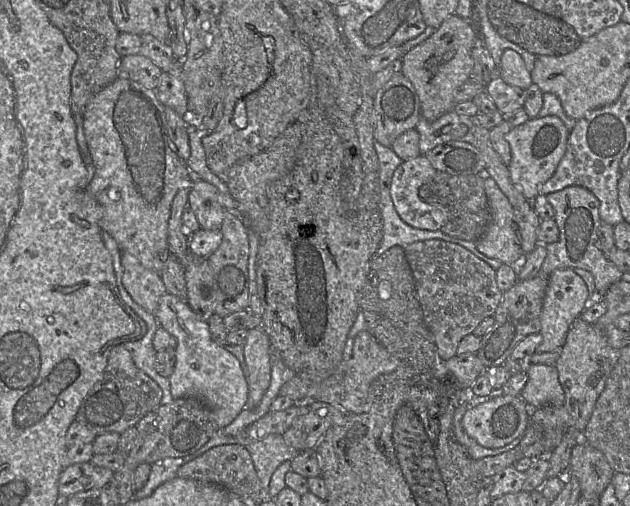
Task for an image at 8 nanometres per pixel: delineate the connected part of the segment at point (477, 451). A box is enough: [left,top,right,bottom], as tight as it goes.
[453,397,523,460]

